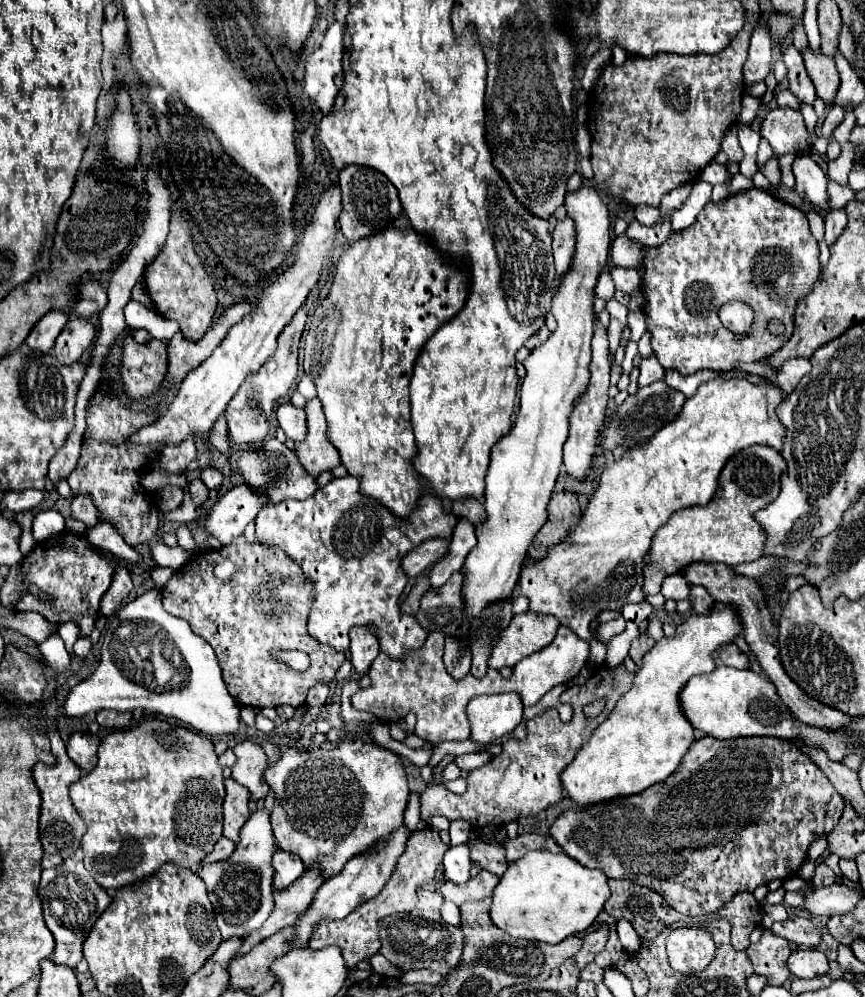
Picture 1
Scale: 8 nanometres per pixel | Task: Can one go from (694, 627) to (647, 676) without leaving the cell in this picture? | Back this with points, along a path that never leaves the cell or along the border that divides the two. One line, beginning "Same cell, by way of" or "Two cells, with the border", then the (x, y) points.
Same cell, by way of (676, 658)

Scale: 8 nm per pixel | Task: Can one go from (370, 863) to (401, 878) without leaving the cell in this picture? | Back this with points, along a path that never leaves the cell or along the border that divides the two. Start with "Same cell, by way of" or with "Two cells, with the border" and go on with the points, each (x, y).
Two cells, with the border (365, 905), (368, 901), (376, 898), (376, 895), (382, 891), (388, 879), (392, 876), (396, 863), (400, 855), (404, 853), (409, 838)

